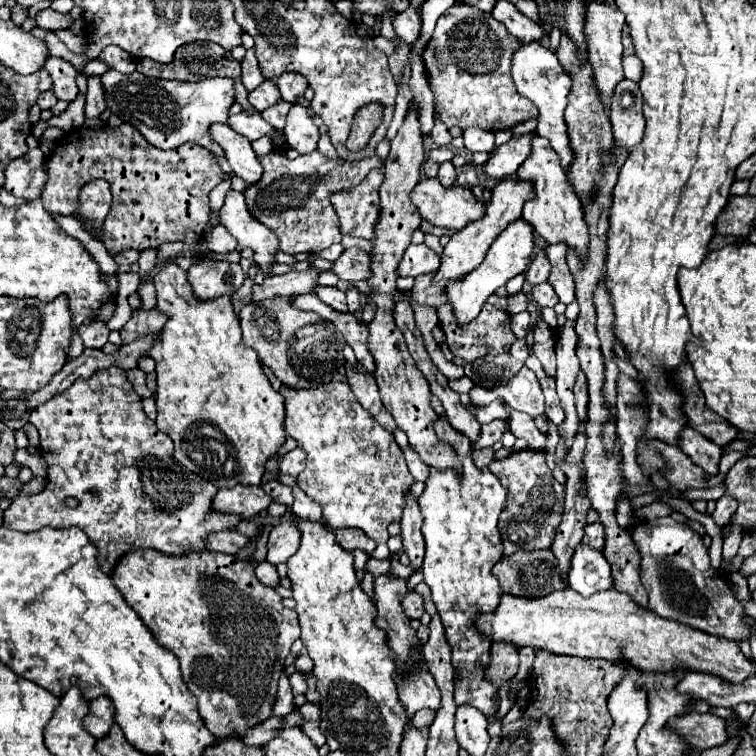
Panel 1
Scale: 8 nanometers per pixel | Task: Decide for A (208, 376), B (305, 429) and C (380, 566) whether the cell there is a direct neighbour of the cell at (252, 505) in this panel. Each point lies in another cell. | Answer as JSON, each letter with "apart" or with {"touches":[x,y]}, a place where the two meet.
{"A":{"touches":[238,483]},"B":"apart","C":"apart"}

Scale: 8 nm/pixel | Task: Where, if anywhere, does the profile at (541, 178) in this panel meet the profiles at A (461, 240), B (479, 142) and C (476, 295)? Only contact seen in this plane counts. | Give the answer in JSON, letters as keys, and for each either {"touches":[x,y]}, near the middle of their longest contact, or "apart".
{"A":{"touches":[530,196]},"B":"apart","C":{"touches":[528,222]}}

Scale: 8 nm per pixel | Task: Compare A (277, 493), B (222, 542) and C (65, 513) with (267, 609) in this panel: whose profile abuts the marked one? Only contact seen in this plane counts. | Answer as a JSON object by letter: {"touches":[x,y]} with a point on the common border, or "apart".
{"A":"apart","B":{"touches":[220,551]},"C":{"touches":[158,551]}}

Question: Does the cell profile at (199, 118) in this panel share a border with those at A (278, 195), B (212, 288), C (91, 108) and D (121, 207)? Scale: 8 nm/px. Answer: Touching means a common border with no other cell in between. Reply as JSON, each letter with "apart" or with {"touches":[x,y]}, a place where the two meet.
{"A":"apart","B":"apart","C":{"touches":[103,91]},"D":{"touches":[170,148]}}

